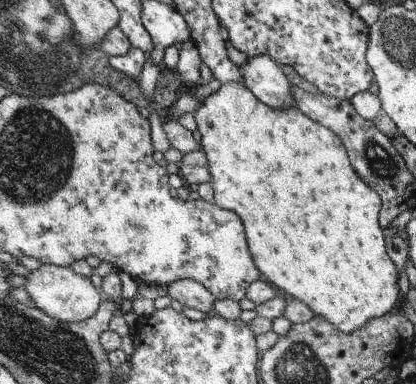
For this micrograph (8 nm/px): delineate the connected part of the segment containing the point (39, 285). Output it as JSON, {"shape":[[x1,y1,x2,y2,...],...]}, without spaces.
{"shape":[[41,264,38,270,31,270,23,286,35,308,44,311,49,317,60,322,82,322,90,318,100,306,100,291,91,283,91,278,75,273,71,266]]}

